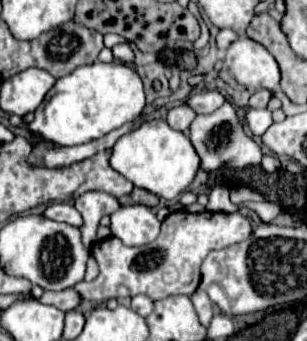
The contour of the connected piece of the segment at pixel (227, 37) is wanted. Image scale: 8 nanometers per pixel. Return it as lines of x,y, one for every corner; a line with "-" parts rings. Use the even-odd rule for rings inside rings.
224,28
224,30
220,30
220,32
218,32
218,36
216,36
216,44
218,44
218,48
226,50
226,48
236,40
236,38
238,38
238,34
236,34
234,30

